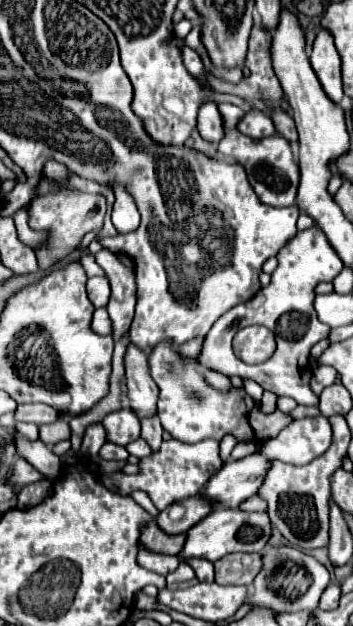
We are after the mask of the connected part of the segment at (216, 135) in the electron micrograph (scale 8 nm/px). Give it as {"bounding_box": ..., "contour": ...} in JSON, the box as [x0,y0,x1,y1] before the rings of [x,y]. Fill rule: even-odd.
{"bounding_box":[198,104,222,144],"contour":[[[204,104],[198,112],[198,132],[204,140],[218,144],[222,138],[222,116],[216,104]]]}

